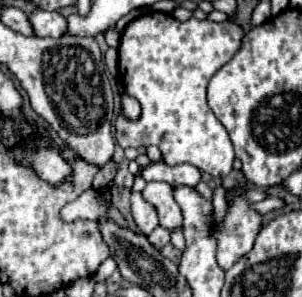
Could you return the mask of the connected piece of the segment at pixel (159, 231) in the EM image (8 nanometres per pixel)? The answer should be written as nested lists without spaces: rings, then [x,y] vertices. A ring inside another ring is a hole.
[[[156,227],[152,231],[152,235],[148,235],[148,241],[156,247],[156,249],[162,249],[166,243],[170,243],[170,231],[166,227]]]

